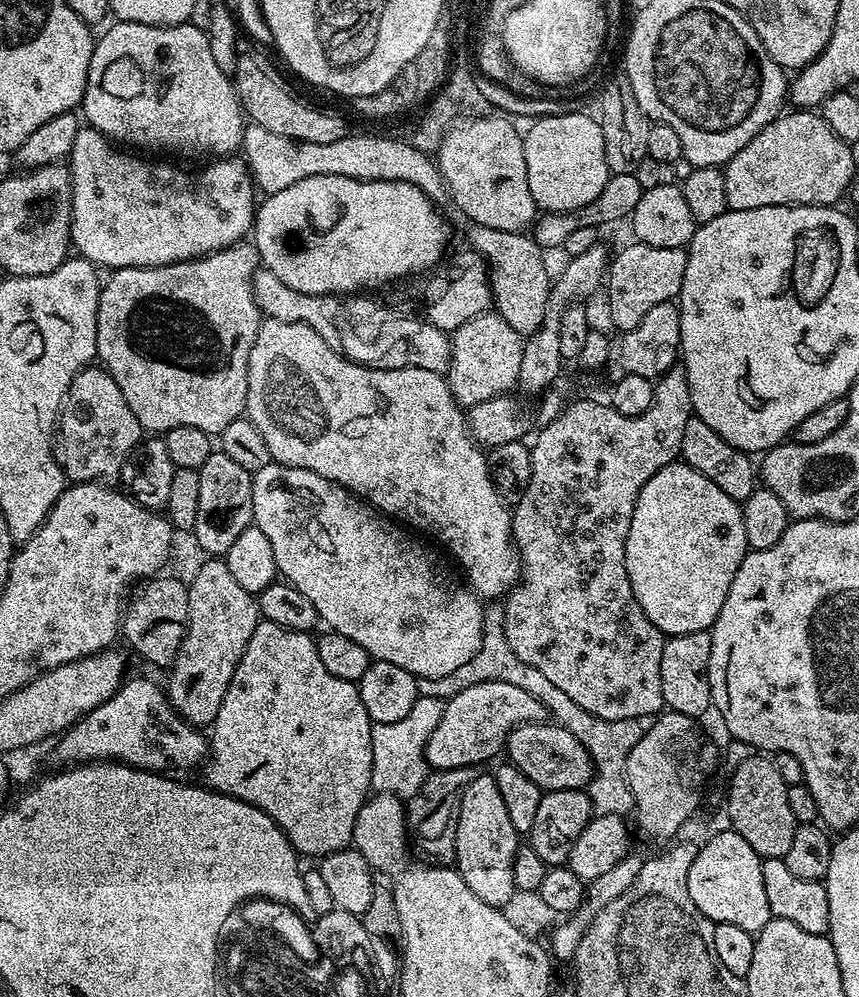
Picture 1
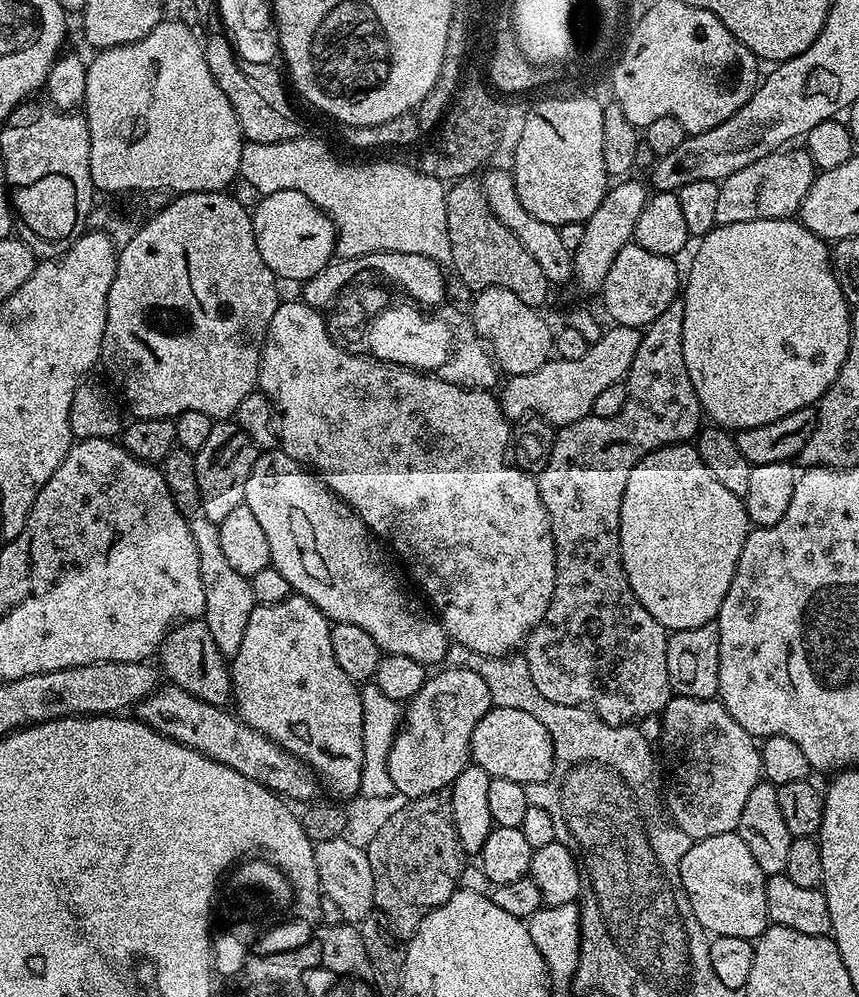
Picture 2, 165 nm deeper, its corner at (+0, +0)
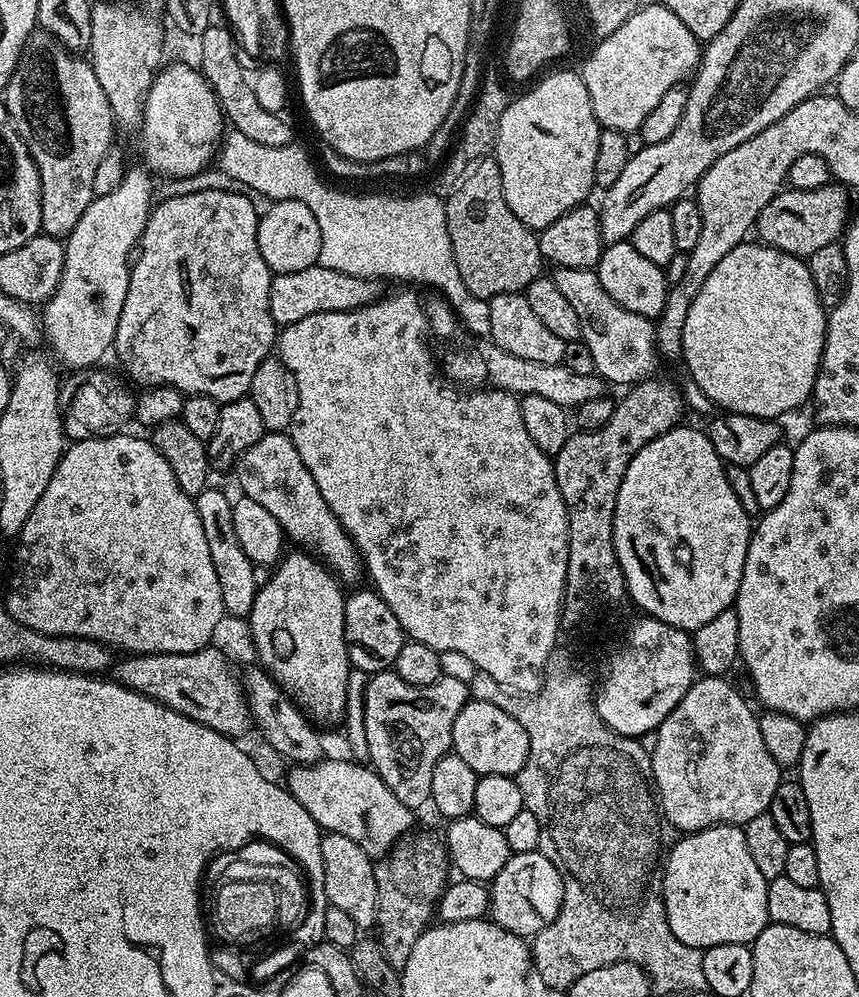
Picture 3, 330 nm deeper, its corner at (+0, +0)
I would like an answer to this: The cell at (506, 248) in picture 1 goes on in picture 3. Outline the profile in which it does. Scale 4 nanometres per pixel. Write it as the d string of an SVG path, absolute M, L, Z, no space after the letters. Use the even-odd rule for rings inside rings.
M496 159L478 162L478 166L466 174L466 182L447 196L444 209L452 257L470 294L489 301L498 294L523 293L530 282L541 276L540 237L524 225L510 206L506 206L502 194L502 170L498 170Z

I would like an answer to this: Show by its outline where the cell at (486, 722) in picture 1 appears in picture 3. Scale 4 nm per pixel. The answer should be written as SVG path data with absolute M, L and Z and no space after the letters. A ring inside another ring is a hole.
M395 670L378 672L368 677L368 685L364 692L366 745L369 747L368 760L372 771L378 773L382 782L394 790L394 798L406 807L419 810L432 799L430 782L434 778L434 766L443 756L452 752L452 735L454 734L454 718L458 718L458 710L466 706L470 699L470 688L456 676L441 675L430 686L410 686L398 678Z

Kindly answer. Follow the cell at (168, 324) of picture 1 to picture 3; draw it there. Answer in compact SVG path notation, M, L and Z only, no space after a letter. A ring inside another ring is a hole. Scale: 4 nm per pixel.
M199 190L198 193L161 200L153 207L152 213L148 215L144 233L140 236L138 255L128 273L126 302L122 302L122 314L118 318L114 345L114 356L116 352L121 366L124 367L123 375L133 385L140 384L139 386L144 388L177 388L179 392L189 396L214 398L221 406L248 396L250 382L254 382L254 370L258 370L262 361L273 355L278 344L278 326L270 314L270 282L274 273L266 266L266 258L262 258L262 250L258 250L259 225L260 217L256 216L249 199L240 193L226 190Z

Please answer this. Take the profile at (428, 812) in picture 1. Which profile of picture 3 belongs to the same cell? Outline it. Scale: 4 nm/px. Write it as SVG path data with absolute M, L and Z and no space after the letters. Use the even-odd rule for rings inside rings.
M413 831L394 845L391 852L374 864L374 882L378 886L378 914L374 925L380 931L378 943L386 954L386 962L398 970L406 966L414 950L414 942L433 923L437 904L450 883L448 846L432 832Z

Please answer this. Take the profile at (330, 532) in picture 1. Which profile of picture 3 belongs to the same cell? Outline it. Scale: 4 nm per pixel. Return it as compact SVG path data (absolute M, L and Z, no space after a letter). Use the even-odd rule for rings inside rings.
M268 432L240 455L234 471L240 483L239 491L270 510L270 514L278 518L285 537L296 543L293 545L319 557L328 571L345 585L357 583L355 580L362 576L360 551L330 506L326 506L326 498L322 498L322 490L318 490L314 474L306 470L306 462L302 462L302 458L298 458L298 450L294 450L291 435Z

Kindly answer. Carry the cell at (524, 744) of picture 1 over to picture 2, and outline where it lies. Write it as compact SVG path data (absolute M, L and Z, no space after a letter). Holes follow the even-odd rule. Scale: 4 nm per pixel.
M493 706L482 722L474 726L471 759L491 777L510 778L510 782L527 786L541 784L552 777L556 755L546 726L542 726L534 714Z

